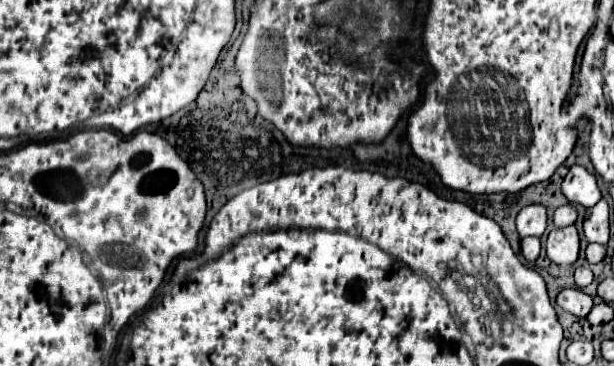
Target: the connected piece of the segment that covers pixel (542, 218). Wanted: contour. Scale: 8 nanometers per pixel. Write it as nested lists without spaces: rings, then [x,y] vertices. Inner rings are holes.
[[[527,205],[519,211],[517,219],[517,231],[519,231],[519,237],[541,237],[545,227],[547,227],[547,213],[545,213],[545,207],[543,205]]]

